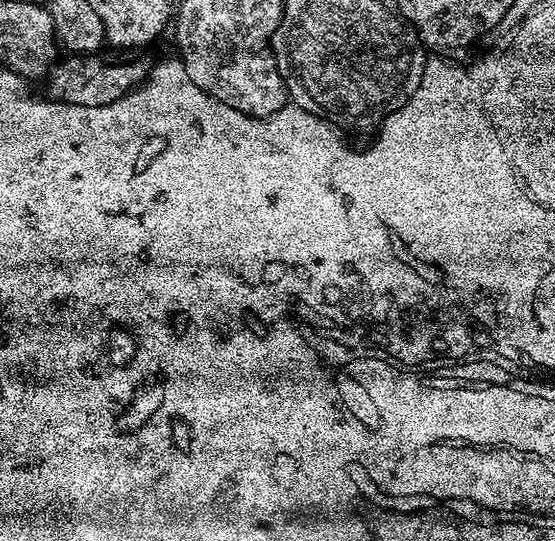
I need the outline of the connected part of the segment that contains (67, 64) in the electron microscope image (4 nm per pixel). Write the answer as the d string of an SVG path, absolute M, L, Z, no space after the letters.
M69 55L68 60L61 59L46 77L47 95L53 101L72 106L106 106L125 99L137 86L145 83L150 68L140 60L129 64L115 64L112 60L103 60L103 55L77 56Z

